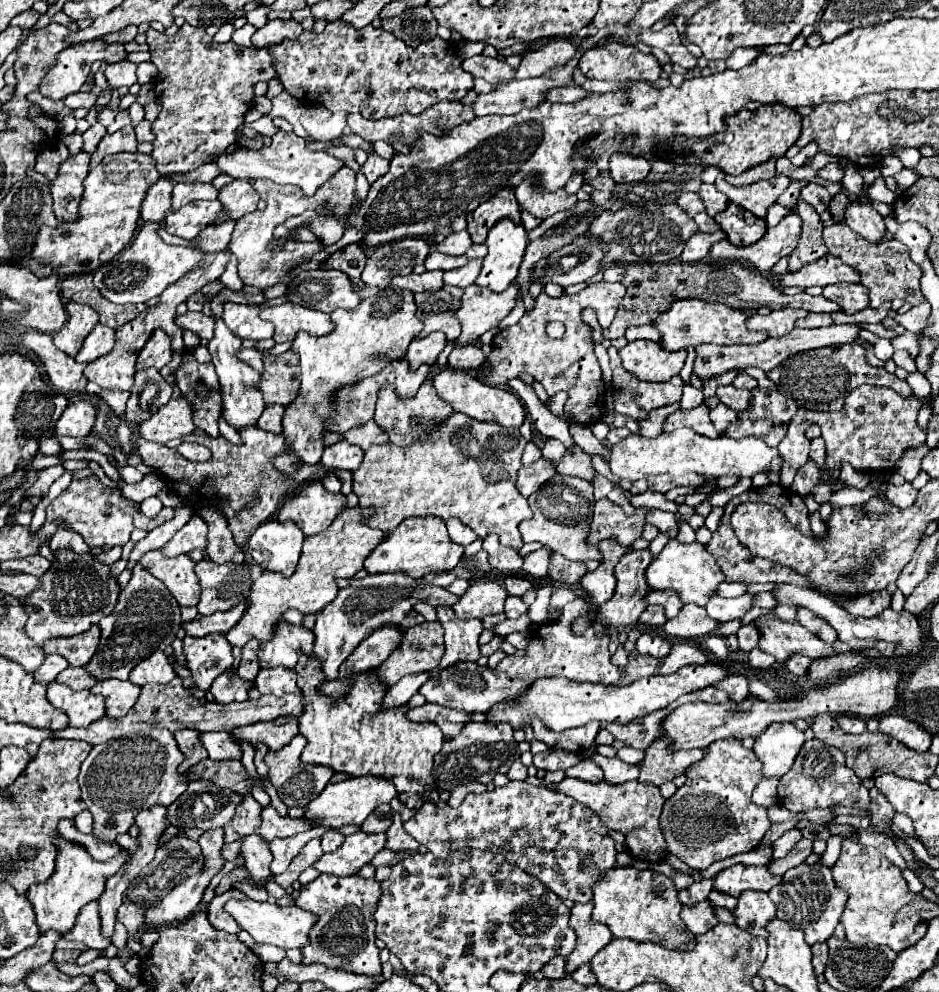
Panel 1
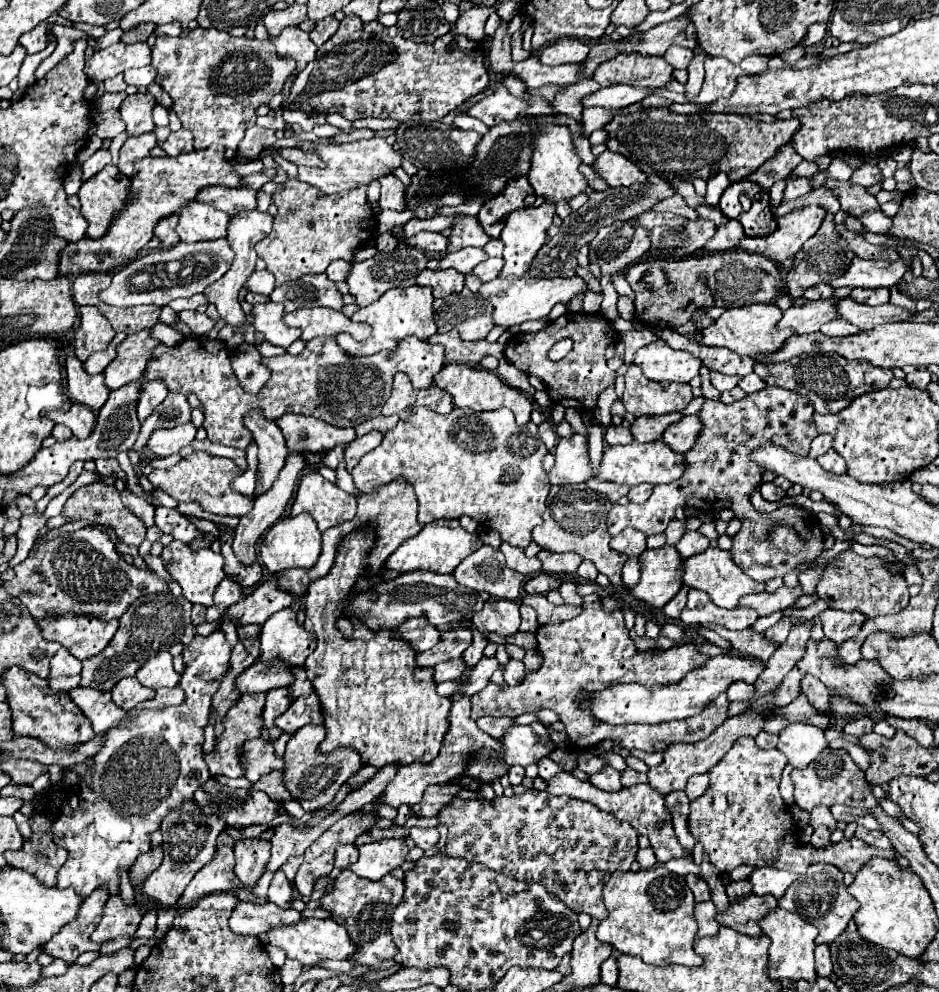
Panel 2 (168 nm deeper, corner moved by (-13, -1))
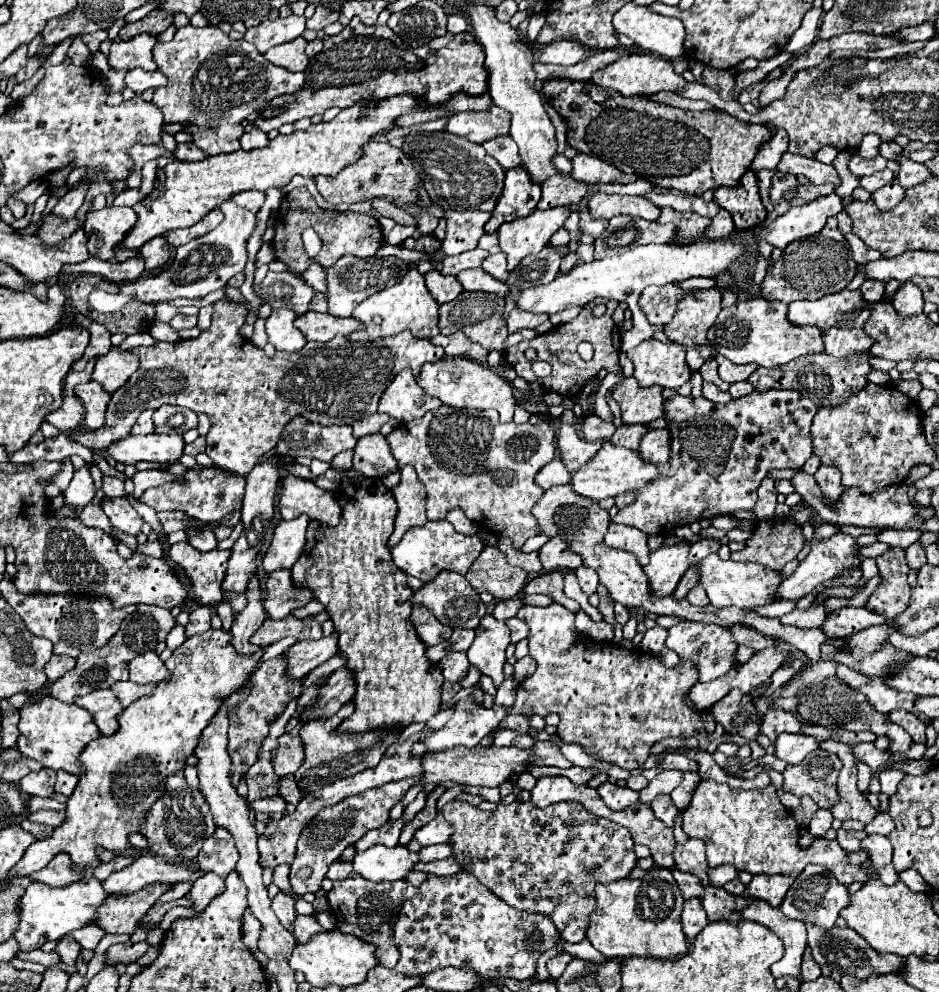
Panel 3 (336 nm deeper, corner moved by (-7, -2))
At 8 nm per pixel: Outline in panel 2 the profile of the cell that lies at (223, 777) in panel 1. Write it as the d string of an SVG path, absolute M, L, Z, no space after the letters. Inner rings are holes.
M270 771L268 775L260 777L256 783L252 783L252 789L260 789L264 791L270 799L276 799L276 801L290 801L290 793L286 791L284 783L282 783L282 771Z

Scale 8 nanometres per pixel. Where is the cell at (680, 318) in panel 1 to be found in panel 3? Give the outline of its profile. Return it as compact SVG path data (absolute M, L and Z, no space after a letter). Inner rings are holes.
M752 298L744 302L736 302L728 308L722 308L714 326L708 332L708 340L714 350L734 364L750 364L756 362L764 368L786 366L788 362L804 356L824 352L822 330L814 326L796 326L790 324L786 316L786 304L774 300L768 302L764 298Z

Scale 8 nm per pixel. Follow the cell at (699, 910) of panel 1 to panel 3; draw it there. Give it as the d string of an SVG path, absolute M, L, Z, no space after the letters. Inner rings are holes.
M700 898L694 900L684 900L684 908L682 908L682 926L684 926L684 934L688 940L694 940L698 936L698 932L702 932L702 928L708 924L706 912L702 908Z

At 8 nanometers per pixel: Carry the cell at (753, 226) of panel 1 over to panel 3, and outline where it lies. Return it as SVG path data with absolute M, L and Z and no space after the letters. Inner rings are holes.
M754 174L750 180L748 186L740 182L740 186L718 188L714 192L714 202L730 212L736 230L752 230L766 218L766 208L758 194L758 180Z

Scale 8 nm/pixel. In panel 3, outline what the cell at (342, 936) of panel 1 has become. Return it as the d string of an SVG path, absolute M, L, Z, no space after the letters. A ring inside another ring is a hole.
M350 874L346 880L334 882L334 888L328 892L328 902L330 902L332 912L338 918L338 930L358 936L360 940L376 944L376 948L378 948L376 956L378 956L380 964L386 968L394 968L400 958L400 952L394 944L394 932L392 932L390 918L394 920L398 916L398 912L402 910L402 904L416 894L418 894L418 888L408 884L406 880L372 884L358 874Z

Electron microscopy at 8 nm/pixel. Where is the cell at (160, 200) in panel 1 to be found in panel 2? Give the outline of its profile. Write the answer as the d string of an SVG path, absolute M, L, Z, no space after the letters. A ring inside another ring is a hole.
M168 215L168 219L160 219L160 223L154 227L154 235L162 239L164 247L170 247L180 241L180 237L176 235L176 223L178 215Z

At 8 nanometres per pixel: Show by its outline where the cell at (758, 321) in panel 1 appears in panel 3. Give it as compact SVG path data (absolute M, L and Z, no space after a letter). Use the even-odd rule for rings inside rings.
M842 290L818 300L798 300L788 306L788 320L798 326L862 328L870 318L870 304L862 300L860 290Z

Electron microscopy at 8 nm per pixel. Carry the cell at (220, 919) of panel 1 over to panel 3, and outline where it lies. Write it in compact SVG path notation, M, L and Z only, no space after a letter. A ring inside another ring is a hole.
M296 916L294 920L294 938L298 938L300 942L312 940L318 932L326 932L314 916Z

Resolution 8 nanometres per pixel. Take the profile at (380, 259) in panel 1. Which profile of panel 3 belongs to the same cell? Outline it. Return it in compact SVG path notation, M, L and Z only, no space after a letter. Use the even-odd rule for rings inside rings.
M342 256L334 266L326 270L326 300L328 300L328 314L332 316L352 316L352 310L366 300L368 296L380 292L382 288L394 286L402 276L408 272L410 264L394 258L394 256L368 256L368 258L358 258L358 256Z

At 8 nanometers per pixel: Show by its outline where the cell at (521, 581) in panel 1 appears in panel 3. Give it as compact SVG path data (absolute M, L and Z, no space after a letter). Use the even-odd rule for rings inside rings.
M552 570L552 572L542 572L538 574L536 578L532 578L524 590L524 594L546 594L550 596L554 602L570 608L572 612L578 612L580 610L580 604L566 598L564 592L562 592L562 574L558 570Z

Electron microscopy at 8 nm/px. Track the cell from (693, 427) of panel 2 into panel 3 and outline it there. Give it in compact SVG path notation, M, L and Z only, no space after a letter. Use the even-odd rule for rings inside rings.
M666 428L650 430L642 438L638 454L654 464L666 464L670 458L670 432Z

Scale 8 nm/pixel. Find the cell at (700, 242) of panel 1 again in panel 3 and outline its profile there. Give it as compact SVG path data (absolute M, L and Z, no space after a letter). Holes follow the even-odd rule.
M720 210L714 218L712 218L712 224L706 228L704 236L710 238L710 240L718 240L718 238L728 238L734 230L734 222L732 222L732 216L726 212L726 210Z

